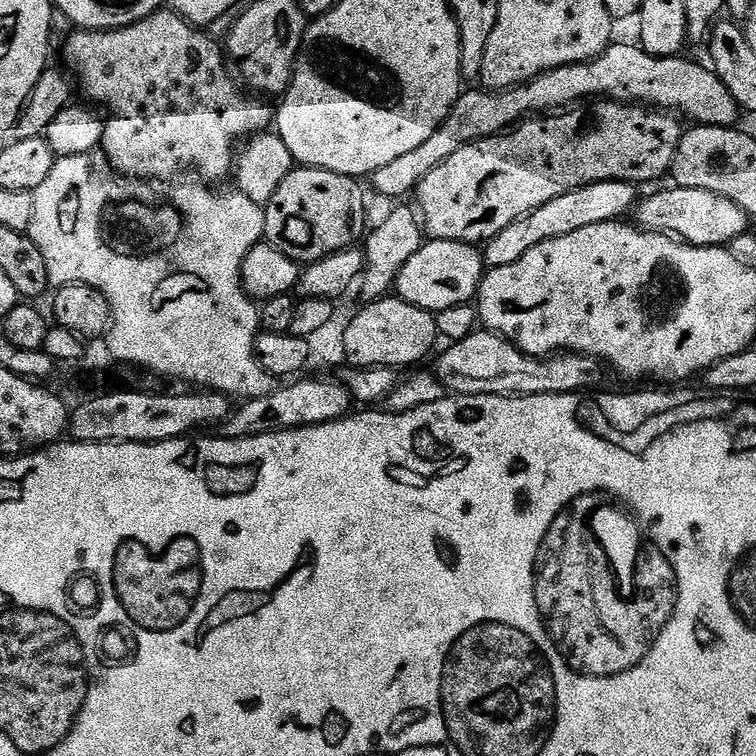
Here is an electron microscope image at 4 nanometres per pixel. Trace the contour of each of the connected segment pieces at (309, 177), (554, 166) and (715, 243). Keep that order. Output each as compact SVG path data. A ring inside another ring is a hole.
M293 167L282 186L278 186L274 198L263 205L264 240L301 266L359 245L366 232L364 192L360 184L359 179L334 174L330 170Z
M596 98L559 114L529 118L515 130L493 136L491 140L478 140L475 144L462 146L462 150L458 150L458 154L450 154L438 170L430 170L414 193L414 200L420 203L418 212L424 231L433 240L460 240L464 244L480 246L506 230L510 222L522 218L538 206L546 206L546 202L551 202L553 198L570 194L570 190L611 180L643 186L647 180L667 177L680 145L682 127L679 122L675 115L664 110Z
M669 186L665 192L656 192L639 201L634 209L635 223L645 232L663 232L675 236L685 244L699 248L718 248L731 245L734 238L749 231L748 216L728 198L722 198L710 190L694 190Z

